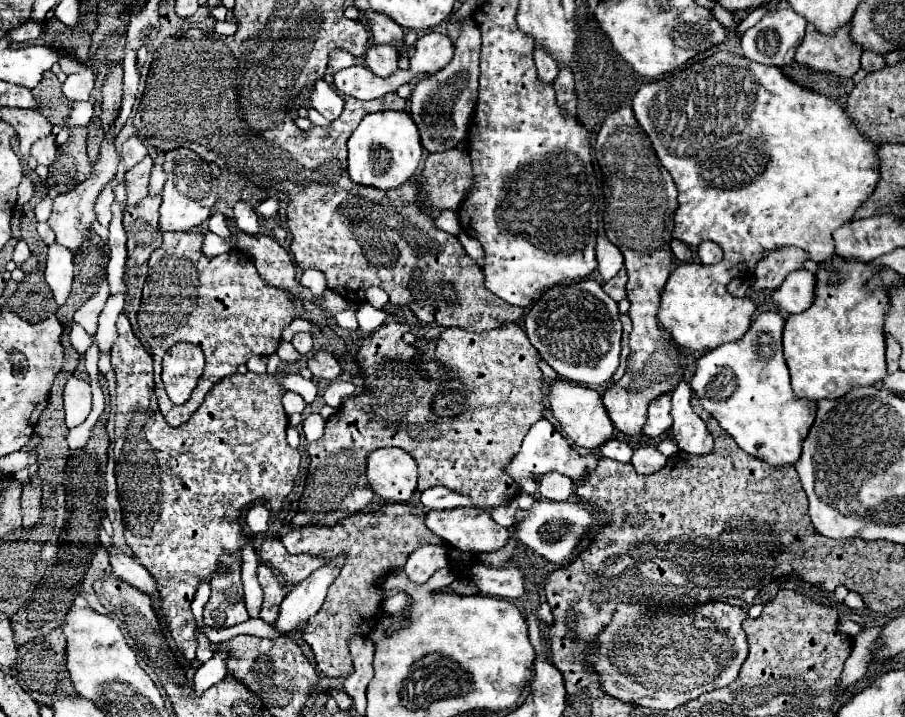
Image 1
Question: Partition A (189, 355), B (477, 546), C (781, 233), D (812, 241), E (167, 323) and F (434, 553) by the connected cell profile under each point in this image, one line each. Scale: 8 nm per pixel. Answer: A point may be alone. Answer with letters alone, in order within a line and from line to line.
A
B
C D
E
F

